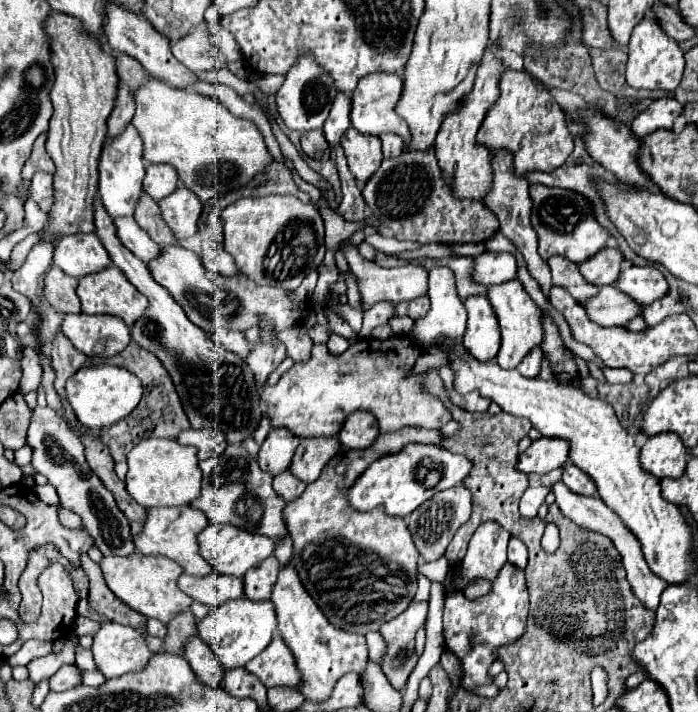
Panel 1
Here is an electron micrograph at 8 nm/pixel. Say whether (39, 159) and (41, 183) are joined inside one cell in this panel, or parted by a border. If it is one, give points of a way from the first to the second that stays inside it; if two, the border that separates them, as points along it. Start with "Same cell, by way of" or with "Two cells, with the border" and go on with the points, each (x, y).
Two cells, with the border (28, 182), (31, 181), (36, 172), (47, 172), (53, 175)

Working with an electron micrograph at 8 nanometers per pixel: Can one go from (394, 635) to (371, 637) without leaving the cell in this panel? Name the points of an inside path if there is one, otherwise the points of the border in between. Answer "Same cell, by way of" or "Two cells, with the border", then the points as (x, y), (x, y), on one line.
Two cells, with the border (379, 631), (380, 634), (382, 634), (382, 636), (384, 637), (384, 640), (387, 644), (387, 652), (383, 655), (383, 664), (381, 667)

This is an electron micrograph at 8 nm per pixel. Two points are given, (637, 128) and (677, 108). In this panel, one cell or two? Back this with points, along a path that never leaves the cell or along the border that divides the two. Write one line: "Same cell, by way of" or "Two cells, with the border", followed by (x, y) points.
Same cell, by way of (648, 122), (666, 108)

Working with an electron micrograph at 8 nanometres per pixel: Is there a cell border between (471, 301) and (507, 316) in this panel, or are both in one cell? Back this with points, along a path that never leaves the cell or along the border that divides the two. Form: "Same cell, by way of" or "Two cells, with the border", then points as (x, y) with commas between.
Two cells, with the border (487, 295), (498, 319), (501, 332), (501, 346), (494, 360)

